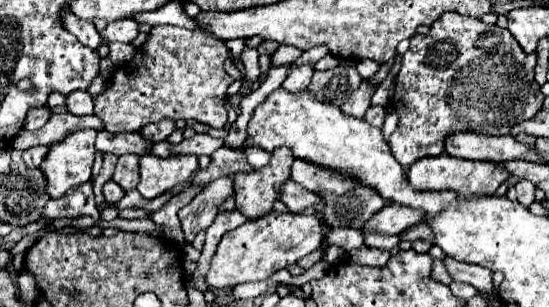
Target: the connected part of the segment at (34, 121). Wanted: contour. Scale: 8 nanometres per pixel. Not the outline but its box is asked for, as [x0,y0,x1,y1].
[24,106,50,130]

